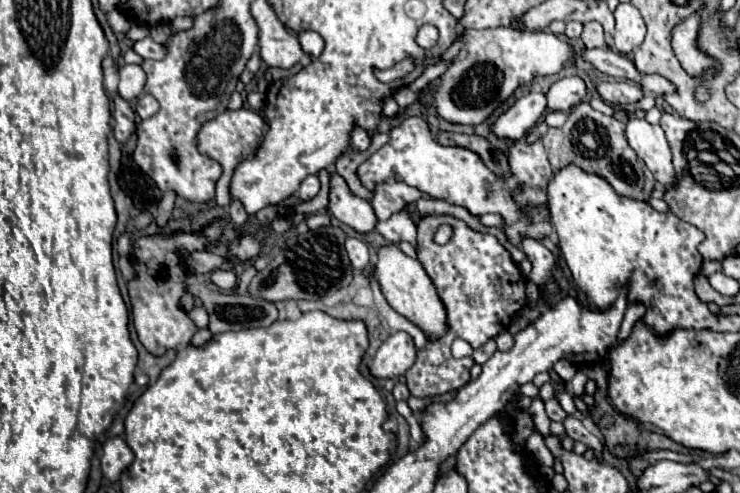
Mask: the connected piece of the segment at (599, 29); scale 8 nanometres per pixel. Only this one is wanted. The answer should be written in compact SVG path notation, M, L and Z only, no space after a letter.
M587 22L583 24L583 34L581 40L587 48L607 48L605 38L603 38L603 26L599 22Z

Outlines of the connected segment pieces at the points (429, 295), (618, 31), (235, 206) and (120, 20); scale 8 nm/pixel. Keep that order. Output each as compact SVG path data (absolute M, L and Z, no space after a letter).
M385 244L377 252L377 264L375 264L375 278L379 280L381 292L391 304L395 312L405 316L409 322L419 326L427 338L437 338L445 334L447 324L445 324L445 308L437 296L437 290L427 276L423 264L417 258L409 258L407 254L401 252L399 246L395 244Z
M619 4L615 10L615 46L621 54L629 54L645 40L647 26L641 12L633 4Z
M231 198L231 208L229 208L229 214L231 214L231 218L233 218L233 222L235 222L235 226L241 226L241 224L245 224L247 222L247 212L245 212L245 208L243 208L243 204L237 200L237 198Z
M121 10L109 12L109 14L107 14L107 20L109 20L109 24L111 24L111 28L113 28L115 34L125 34L125 32L129 32L131 20L129 20Z

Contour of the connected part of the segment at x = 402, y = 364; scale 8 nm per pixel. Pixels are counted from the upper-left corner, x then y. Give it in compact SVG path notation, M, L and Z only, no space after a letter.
M395 332L379 346L369 366L369 372L375 378L397 380L413 366L415 354L417 354L417 348L413 344L413 338L407 332Z

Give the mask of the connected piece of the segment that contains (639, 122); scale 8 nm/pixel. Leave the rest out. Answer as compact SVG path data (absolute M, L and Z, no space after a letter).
M629 118L625 124L627 124L625 136L627 136L629 146L647 164L655 180L661 182L665 188L673 186L677 178L671 164L671 150L661 126L649 124L643 118Z

